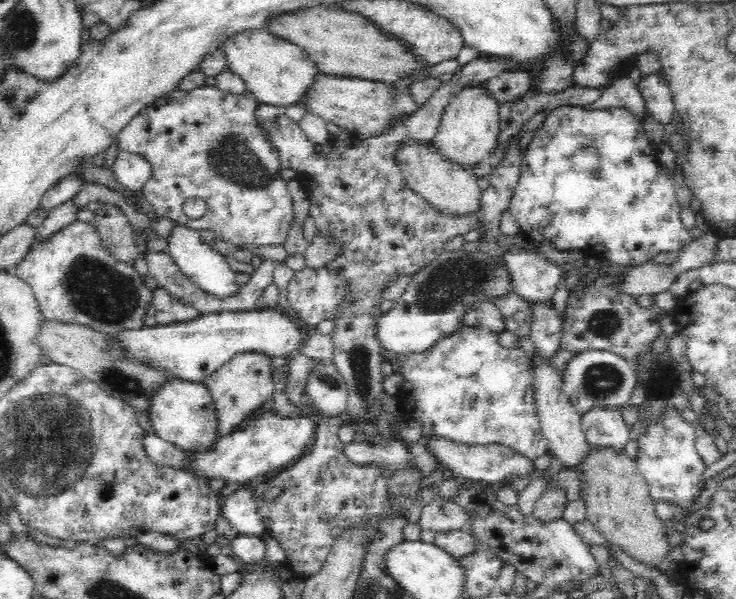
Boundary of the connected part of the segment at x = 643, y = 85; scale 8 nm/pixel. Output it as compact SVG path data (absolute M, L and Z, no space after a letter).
M661 73L642 76L637 84L647 112L658 124L670 124L677 114L671 90Z

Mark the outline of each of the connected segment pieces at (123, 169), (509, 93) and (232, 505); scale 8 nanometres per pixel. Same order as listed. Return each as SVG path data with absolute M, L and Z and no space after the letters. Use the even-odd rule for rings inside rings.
M120 151L112 169L129 192L142 191L151 177L150 162L132 152Z
M513 69L488 78L481 83L488 96L495 98L499 103L508 102L510 98L518 98L522 92L528 92L533 81L527 70Z
M251 487L234 491L222 501L221 517L240 534L263 538L266 526L257 512L257 504Z

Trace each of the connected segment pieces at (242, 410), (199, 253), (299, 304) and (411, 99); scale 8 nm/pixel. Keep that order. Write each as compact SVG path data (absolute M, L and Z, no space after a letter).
M238 352L230 360L216 369L204 384L210 391L216 411L218 411L218 430L220 437L227 436L235 431L236 426L247 420L247 417L263 403L271 400L274 390L277 387L272 382L272 365L270 359L274 356L264 354L263 352Z
M176 225L169 234L167 239L166 252L173 258L177 267L186 275L198 289L204 291L208 295L214 295L223 299L228 303L233 295L239 290L238 283L234 280L236 272L230 269L230 266L225 261L225 256L211 249L211 245L207 245L198 231Z
M304 267L293 274L284 294L300 320L316 327L334 316L334 308L344 296L344 281L326 267Z
M318 75L311 91L303 98L306 112L319 115L326 121L332 120L341 129L347 129L352 137L367 139L380 136L392 122L404 114L415 113L422 104L411 89L396 90L390 83L376 82L361 77L334 77Z

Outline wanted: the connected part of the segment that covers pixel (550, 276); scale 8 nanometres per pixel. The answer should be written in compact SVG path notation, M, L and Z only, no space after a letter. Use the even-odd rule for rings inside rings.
M508 251L502 256L511 273L513 292L528 302L546 303L560 282L561 269L534 251Z

